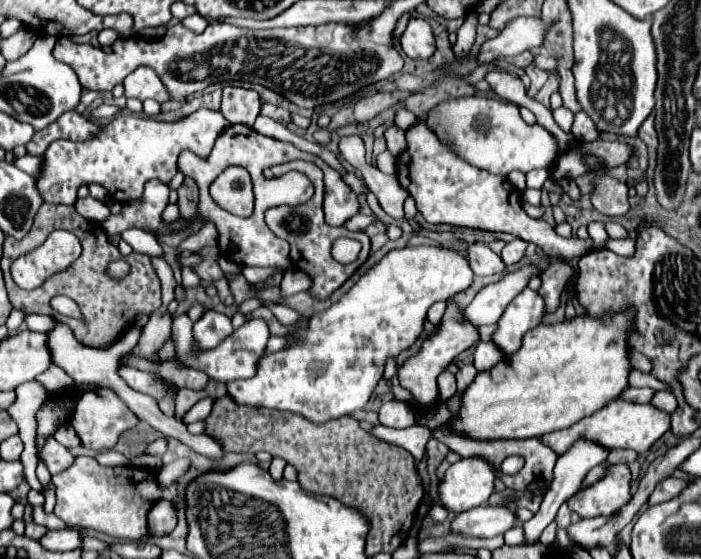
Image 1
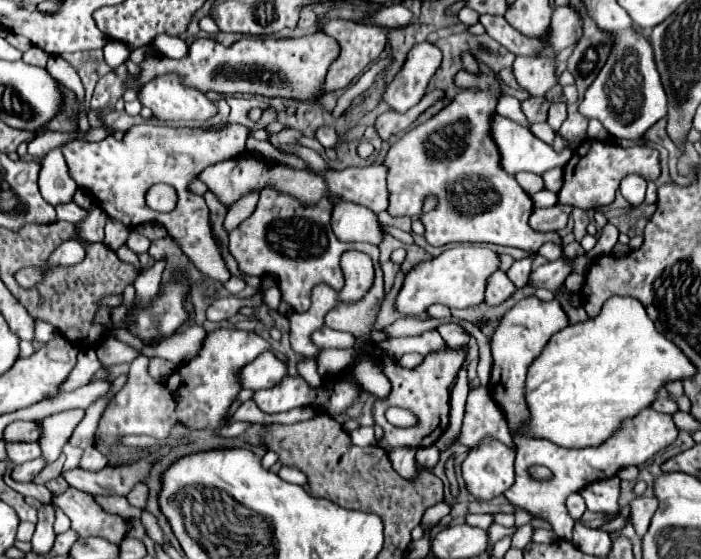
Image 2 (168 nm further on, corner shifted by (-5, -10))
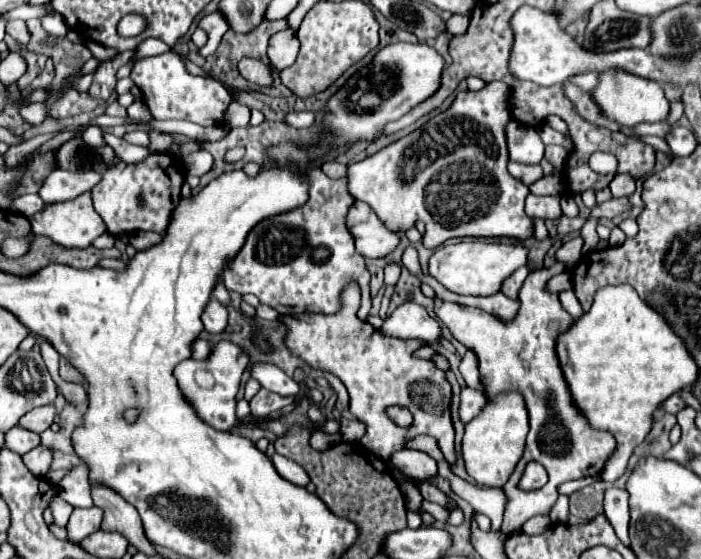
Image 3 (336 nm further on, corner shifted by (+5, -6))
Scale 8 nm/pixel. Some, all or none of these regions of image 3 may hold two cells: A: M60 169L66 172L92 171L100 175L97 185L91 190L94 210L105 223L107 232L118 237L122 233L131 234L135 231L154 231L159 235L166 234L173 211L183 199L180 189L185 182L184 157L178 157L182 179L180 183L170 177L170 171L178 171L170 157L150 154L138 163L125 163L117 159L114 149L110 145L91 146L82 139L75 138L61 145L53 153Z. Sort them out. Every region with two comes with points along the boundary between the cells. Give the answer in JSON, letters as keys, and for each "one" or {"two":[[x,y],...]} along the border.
{"A":"one"}

